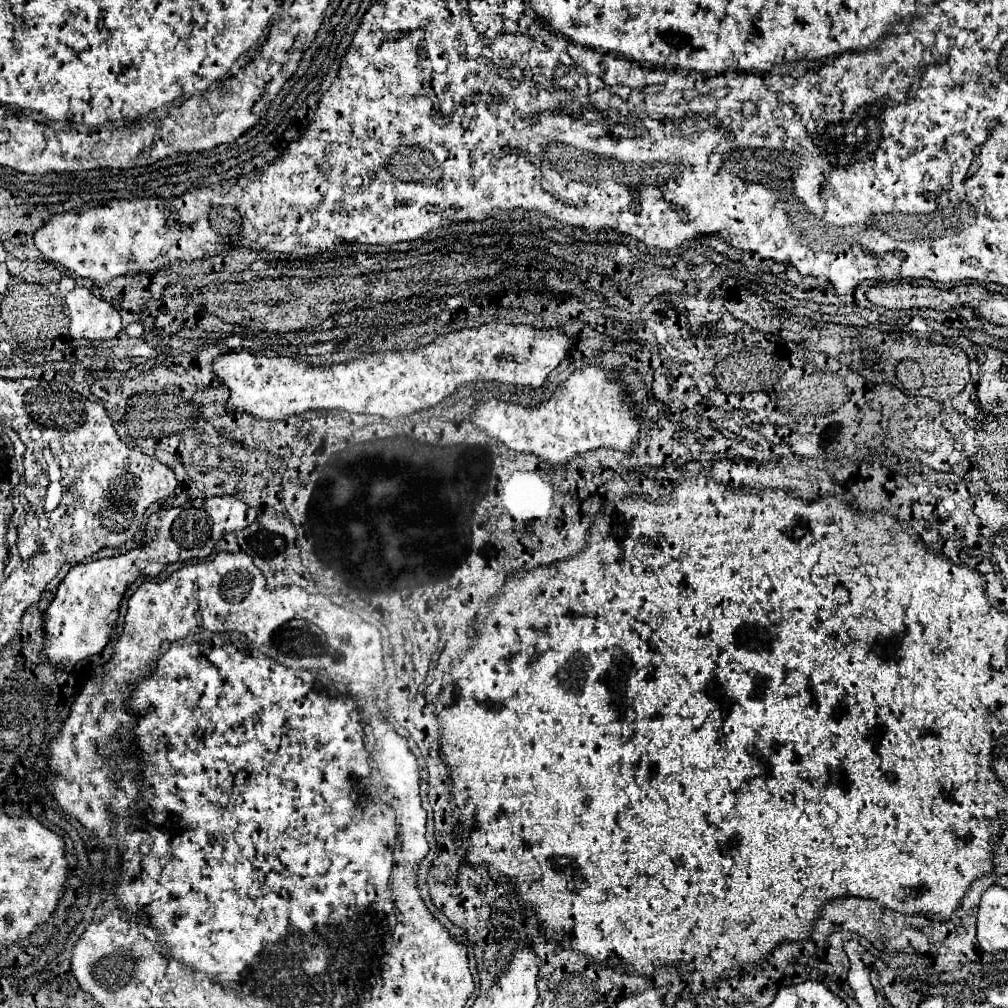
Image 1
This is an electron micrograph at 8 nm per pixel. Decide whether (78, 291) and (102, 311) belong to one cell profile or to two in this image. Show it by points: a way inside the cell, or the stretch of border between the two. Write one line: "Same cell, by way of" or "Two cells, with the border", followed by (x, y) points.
Same cell, by way of (92, 309), (102, 309)

